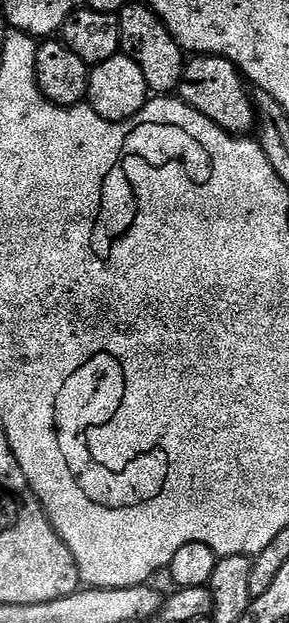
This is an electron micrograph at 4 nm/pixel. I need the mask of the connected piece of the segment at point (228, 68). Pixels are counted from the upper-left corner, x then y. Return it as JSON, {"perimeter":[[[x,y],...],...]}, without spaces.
{"perimeter":[[[197,54],[186,63],[185,72],[181,75],[179,96],[186,104],[199,110],[199,114],[211,118],[211,122],[215,122],[215,126],[224,132],[230,132],[232,136],[245,136],[255,128],[255,100],[248,91],[245,77],[230,60]]]}

